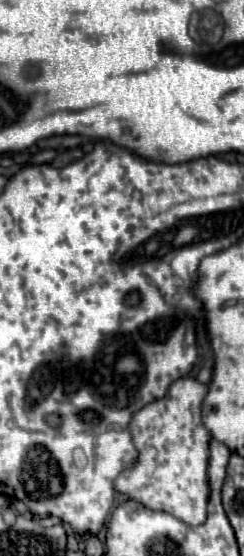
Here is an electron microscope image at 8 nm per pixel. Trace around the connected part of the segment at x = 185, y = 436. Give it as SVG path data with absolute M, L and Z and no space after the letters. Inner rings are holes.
M191 377L177 379L163 399L139 409L129 433L137 449L137 463L115 479L115 491L149 509L165 511L187 525L201 525L207 519L209 503L209 443L211 435L201 421L201 403L207 387Z

